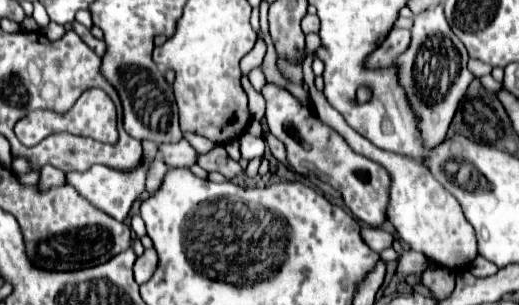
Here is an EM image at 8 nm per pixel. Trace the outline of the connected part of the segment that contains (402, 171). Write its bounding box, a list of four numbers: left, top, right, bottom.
[303,64,477,270]

